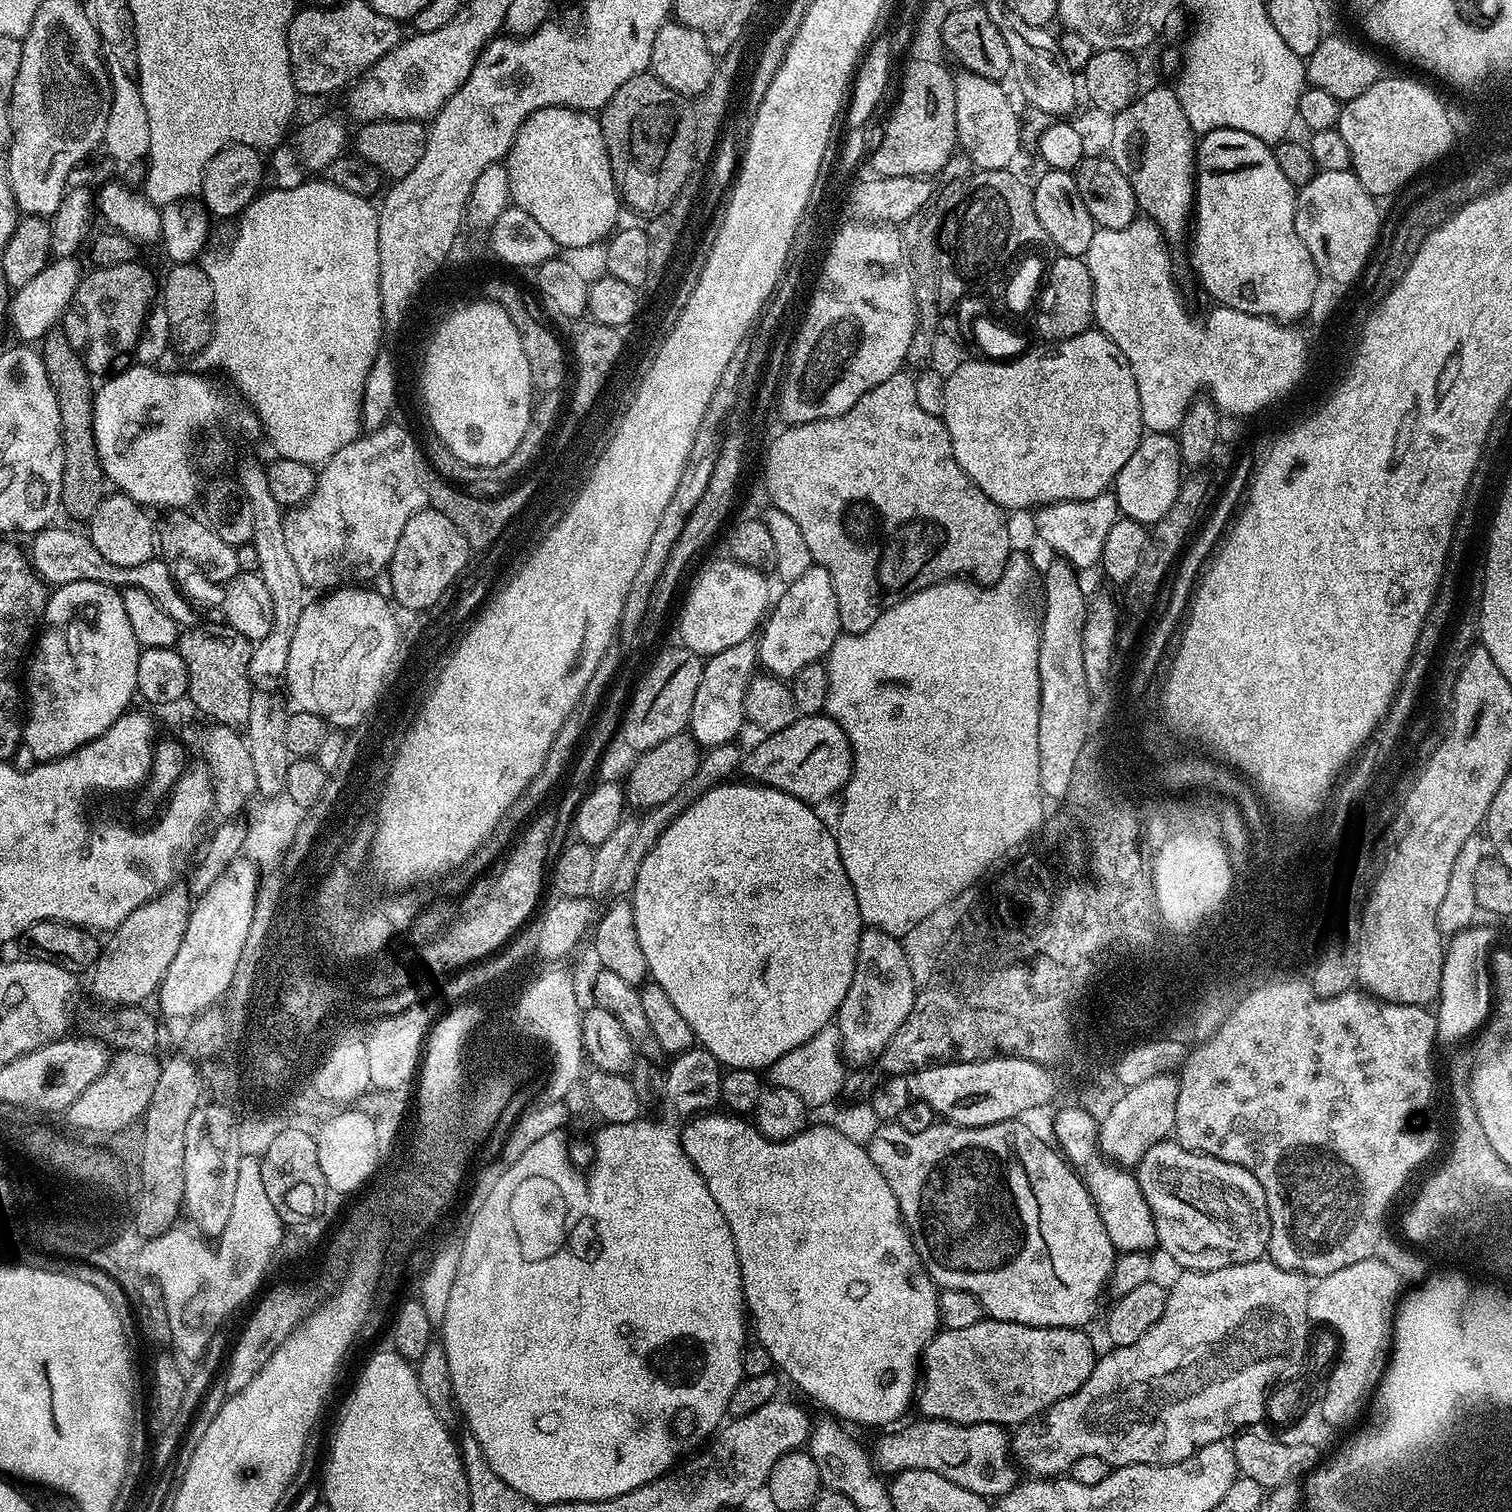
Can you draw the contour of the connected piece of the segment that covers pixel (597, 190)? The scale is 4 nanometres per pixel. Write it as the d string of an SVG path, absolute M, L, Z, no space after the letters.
M543 108L534 114L530 114L526 118L526 122L518 130L518 134L512 143L512 148L508 151L506 167L508 169L508 185L512 191L511 203L530 214L530 217L534 218L534 221L538 222L546 230L546 233L554 238L554 242L559 244L561 249L588 248L591 244L598 243L600 239L603 241L617 227L616 215L619 214L620 208L622 209L622 201L620 193L616 191L616 183L612 177L612 167L610 166L604 135L600 129L600 121L593 113L577 112L575 108Z

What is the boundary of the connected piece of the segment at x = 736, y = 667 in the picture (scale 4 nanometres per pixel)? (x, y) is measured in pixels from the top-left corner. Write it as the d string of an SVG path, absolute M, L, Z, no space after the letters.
M755 639L743 640L738 646L730 646L730 650L722 650L718 654L704 660L702 682L698 682L698 694L694 694L694 706L690 710L687 731L701 749L718 747L719 744L731 744L740 735L746 723L744 703L746 690L758 668L758 644Z

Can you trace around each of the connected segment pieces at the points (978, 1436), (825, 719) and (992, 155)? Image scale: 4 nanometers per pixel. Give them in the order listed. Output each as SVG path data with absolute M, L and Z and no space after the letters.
M927 1418L917 1421L879 1442L876 1460L883 1471L895 1474L904 1469L928 1469L985 1498L1000 1497L1017 1484L1017 1469L1013 1465L1008 1466L1006 1460L1010 1456L1010 1438L1001 1425L956 1424Z
M827 714L801 715L785 729L767 733L762 743L743 757L742 768L748 771L747 779L757 785L777 788L805 804L820 806L852 777L852 744L842 726Z
M965 70L960 74L955 77L954 86L954 118L959 151L969 156L977 169L986 172L1007 169L1022 145L1021 117L1016 117L1016 108L1008 101L1003 88L1005 85L1001 81Z

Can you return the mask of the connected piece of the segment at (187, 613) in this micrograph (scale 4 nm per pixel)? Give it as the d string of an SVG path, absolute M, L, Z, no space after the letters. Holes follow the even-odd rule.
M49 526L35 533L32 537L29 563L36 575L47 585L60 587L70 582L94 581L102 582L115 588L138 588L145 590L162 607L162 610L173 618L182 628L193 627L196 623L196 611L193 605L183 598L172 577L171 567L160 558L147 560L139 566L114 566L95 549L91 539L83 532L74 532L66 528ZM194 610L194 611L193 611Z

